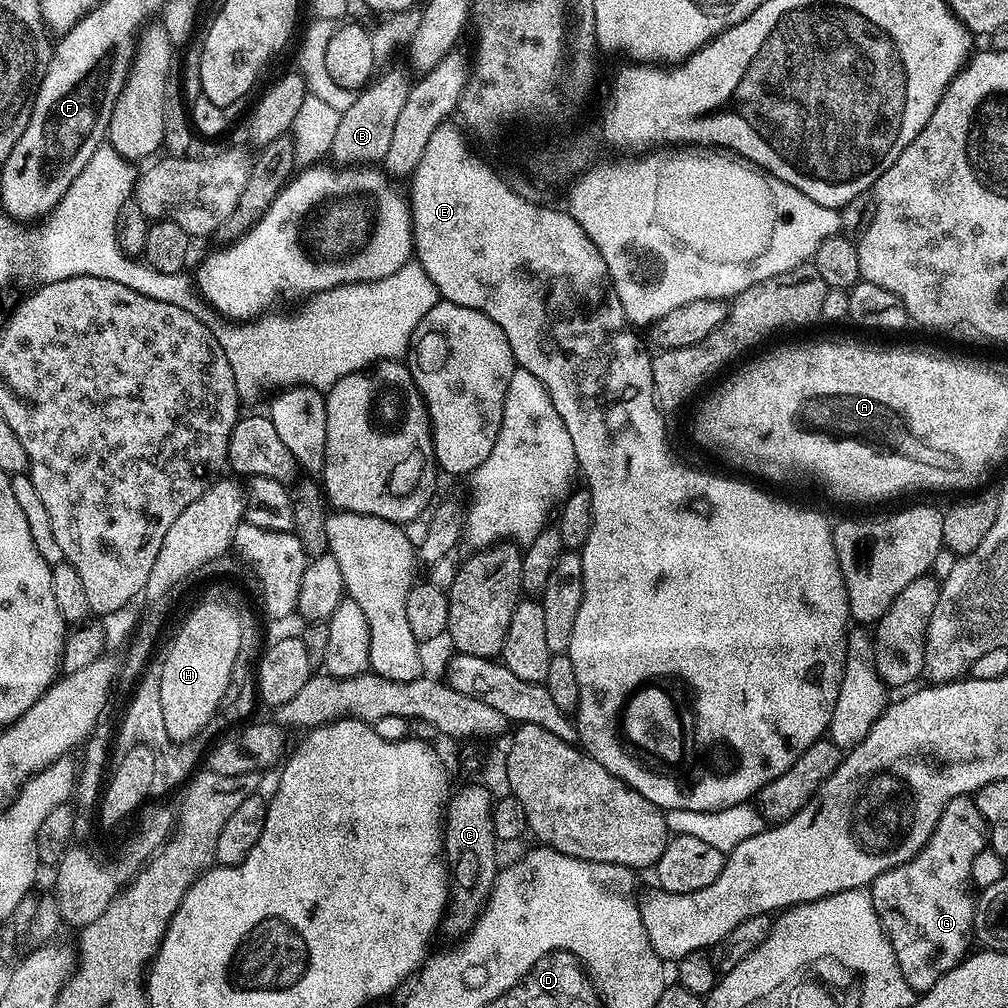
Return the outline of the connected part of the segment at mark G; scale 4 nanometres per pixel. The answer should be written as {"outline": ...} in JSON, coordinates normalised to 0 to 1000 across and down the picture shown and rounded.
{"outline":[[[963,789],[951,790],[935,804],[935,812],[931,812],[931,819],[927,827],[923,827],[917,842],[905,853],[879,863],[863,878],[867,903],[887,938],[887,950],[891,950],[895,970],[899,970],[899,974],[903,974],[903,978],[911,986],[923,982],[923,978],[927,978],[931,970],[946,962],[946,958],[954,955],[965,939],[963,937],[966,937],[964,920],[968,906],[968,889],[964,876],[964,860],[966,851],[970,851],[981,833],[981,818],[967,793]]]}

